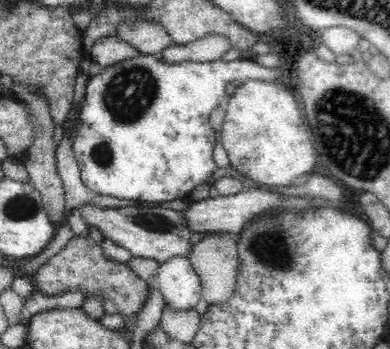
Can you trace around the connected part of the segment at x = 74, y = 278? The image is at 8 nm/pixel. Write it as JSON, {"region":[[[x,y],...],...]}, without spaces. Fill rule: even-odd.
{"region":[[[73,235],[73,238],[57,253],[42,264],[33,274],[36,290],[55,296],[69,290],[80,290],[84,298],[100,294],[104,314],[124,314],[131,318],[145,303],[150,282],[144,281],[125,263],[109,261],[103,255],[101,245],[91,237]]]}

